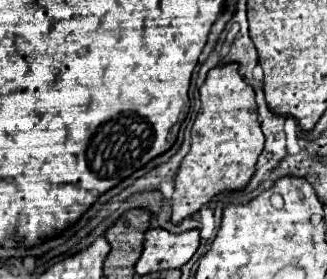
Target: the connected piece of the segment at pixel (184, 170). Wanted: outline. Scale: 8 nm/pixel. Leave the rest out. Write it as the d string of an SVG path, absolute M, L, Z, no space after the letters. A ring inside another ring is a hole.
M238 65L216 67L208 73L206 83L200 87L200 113L192 127L192 147L184 157L178 175L176 191L172 195L172 223L192 217L206 207L212 197L226 191L240 191L254 175L256 159L264 149L264 135L258 123L254 89L238 73Z

